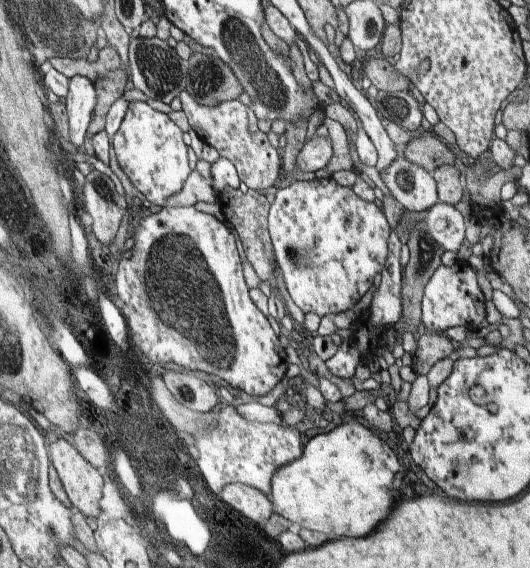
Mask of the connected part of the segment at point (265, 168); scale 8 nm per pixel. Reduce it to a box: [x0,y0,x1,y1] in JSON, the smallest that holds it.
[180,91,282,192]

